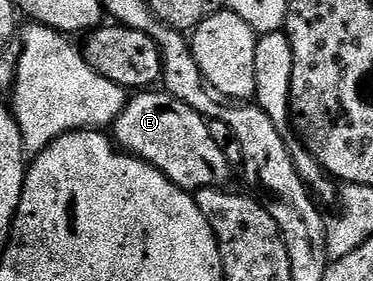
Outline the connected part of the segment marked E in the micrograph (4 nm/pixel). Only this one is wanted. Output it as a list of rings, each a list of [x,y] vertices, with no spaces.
[[[155,92],[136,93],[114,122],[113,138],[119,149],[157,168],[185,191],[226,187],[230,183],[227,181],[231,178],[233,163],[227,159],[217,140],[213,140],[208,119],[171,94],[151,93]]]

